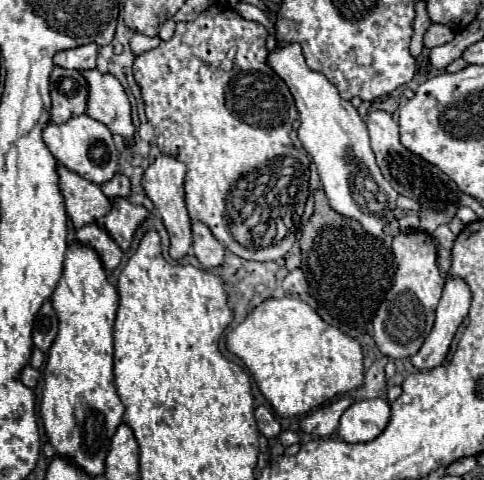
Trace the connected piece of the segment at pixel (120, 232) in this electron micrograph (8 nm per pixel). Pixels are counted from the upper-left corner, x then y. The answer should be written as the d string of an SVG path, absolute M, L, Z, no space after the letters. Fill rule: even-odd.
M115 198L113 208L107 216L99 220L101 226L115 238L123 252L129 250L135 230L149 218L149 210L145 206L133 206L127 198Z

